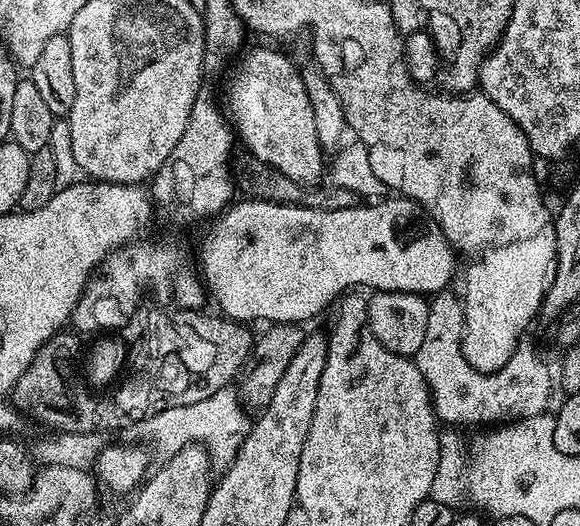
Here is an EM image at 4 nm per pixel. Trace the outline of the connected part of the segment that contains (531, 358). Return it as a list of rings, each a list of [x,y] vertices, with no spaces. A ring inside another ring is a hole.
[[[450,289],[440,291],[429,300],[428,329],[424,332],[424,342],[412,357],[420,373],[424,373],[439,420],[446,425],[498,425],[545,414],[552,393],[552,375],[549,367],[540,361],[535,347],[528,341],[522,341],[503,368],[490,374],[476,370],[462,352],[465,309],[461,298],[452,292]]]

